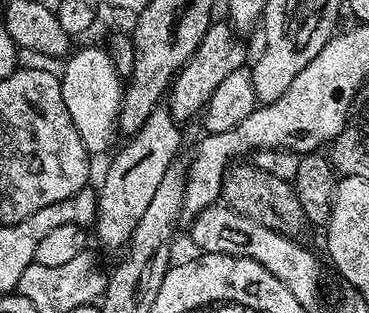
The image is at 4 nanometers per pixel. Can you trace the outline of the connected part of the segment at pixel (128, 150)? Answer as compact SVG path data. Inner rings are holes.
M154 110L150 117L146 117L142 129L138 129L125 142L128 144L113 157L104 175L104 184L98 187L96 197L94 235L96 231L102 246L123 248L131 240L142 213L146 213L159 182L166 175L166 169L177 160L175 157L180 149L180 127L181 124L173 118L170 110Z

